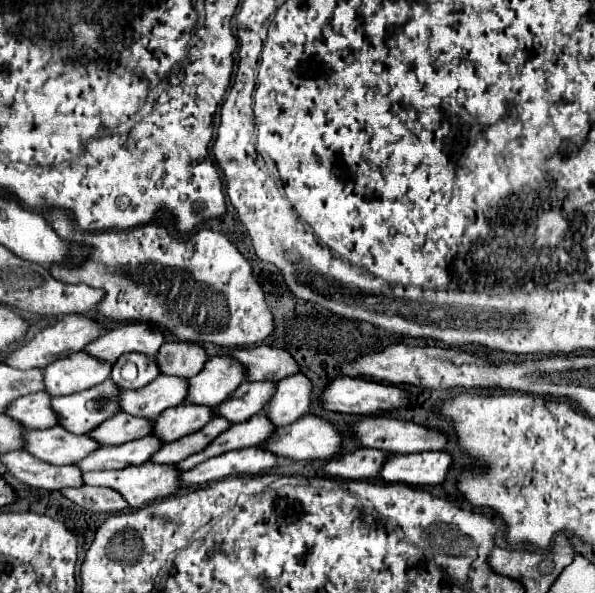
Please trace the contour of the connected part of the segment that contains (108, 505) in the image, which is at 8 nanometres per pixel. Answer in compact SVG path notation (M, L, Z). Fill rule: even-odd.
M84 485L76 489L62 489L60 493L72 503L96 513L112 513L128 507L128 503L124 503L124 499L120 499L120 495L116 495L116 491L110 491L108 487L104 489L104 487Z

